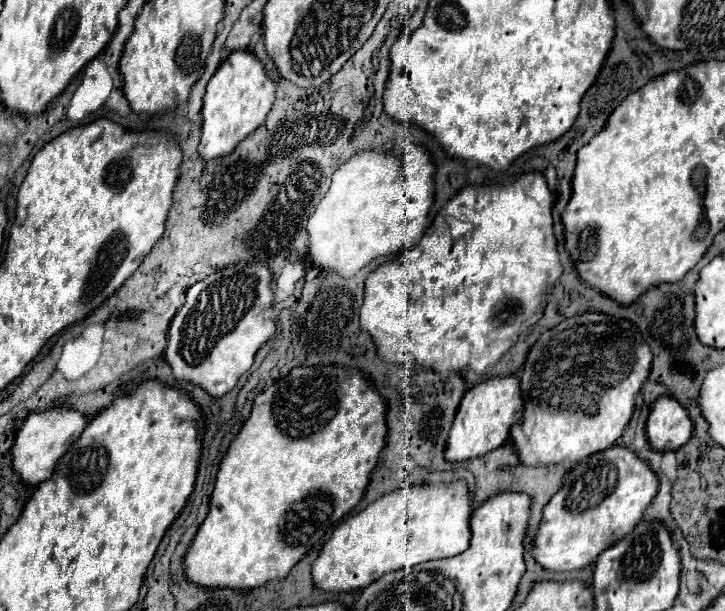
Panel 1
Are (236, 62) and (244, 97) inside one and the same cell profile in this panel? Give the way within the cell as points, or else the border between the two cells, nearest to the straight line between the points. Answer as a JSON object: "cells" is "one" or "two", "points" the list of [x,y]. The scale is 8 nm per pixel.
{"cells":"one","points":[[252,92]]}

